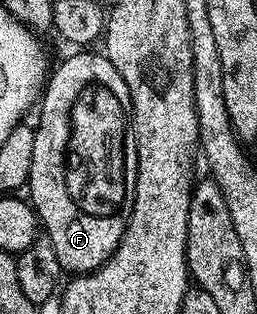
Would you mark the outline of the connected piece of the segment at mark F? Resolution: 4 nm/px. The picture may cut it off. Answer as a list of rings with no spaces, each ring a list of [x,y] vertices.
[[[106,54],[100,55],[71,55],[59,68],[55,71],[55,76],[51,80],[46,80],[45,90],[42,92],[41,101],[43,97],[43,108],[39,111],[39,123],[35,127],[35,140],[33,141],[33,161],[31,162],[31,177],[29,180],[29,188],[31,187],[31,196],[29,202],[35,209],[38,222],[41,227],[47,230],[49,246],[55,252],[57,261],[63,267],[64,272],[67,273],[92,273],[100,267],[100,265],[109,258],[111,254],[117,249],[117,245],[121,241],[121,237],[127,228],[127,220],[130,219],[131,213],[125,213],[125,217],[85,217],[81,215],[75,205],[69,201],[69,197],[65,197],[65,181],[61,179],[63,171],[61,171],[61,161],[63,161],[63,151],[65,151],[65,141],[67,141],[67,115],[63,111],[67,111],[77,95],[77,91],[81,91],[81,87],[91,81],[91,79],[101,79],[103,91],[117,91],[117,97],[121,99],[121,103],[125,107],[121,109],[131,109],[131,94],[129,93],[129,86],[122,80],[114,65],[110,63]]]

